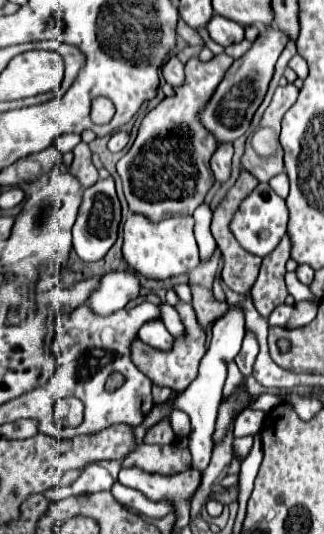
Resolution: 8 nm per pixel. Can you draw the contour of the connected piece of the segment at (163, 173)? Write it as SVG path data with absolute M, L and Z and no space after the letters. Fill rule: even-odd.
M218 54L208 62L192 56L186 62L186 82L174 88L174 96L166 96L144 116L132 148L116 164L132 212L146 214L158 222L172 214L192 214L204 202L206 192L214 184L210 158L218 148L218 140L202 126L198 114L212 98L232 62L234 58L228 54Z

